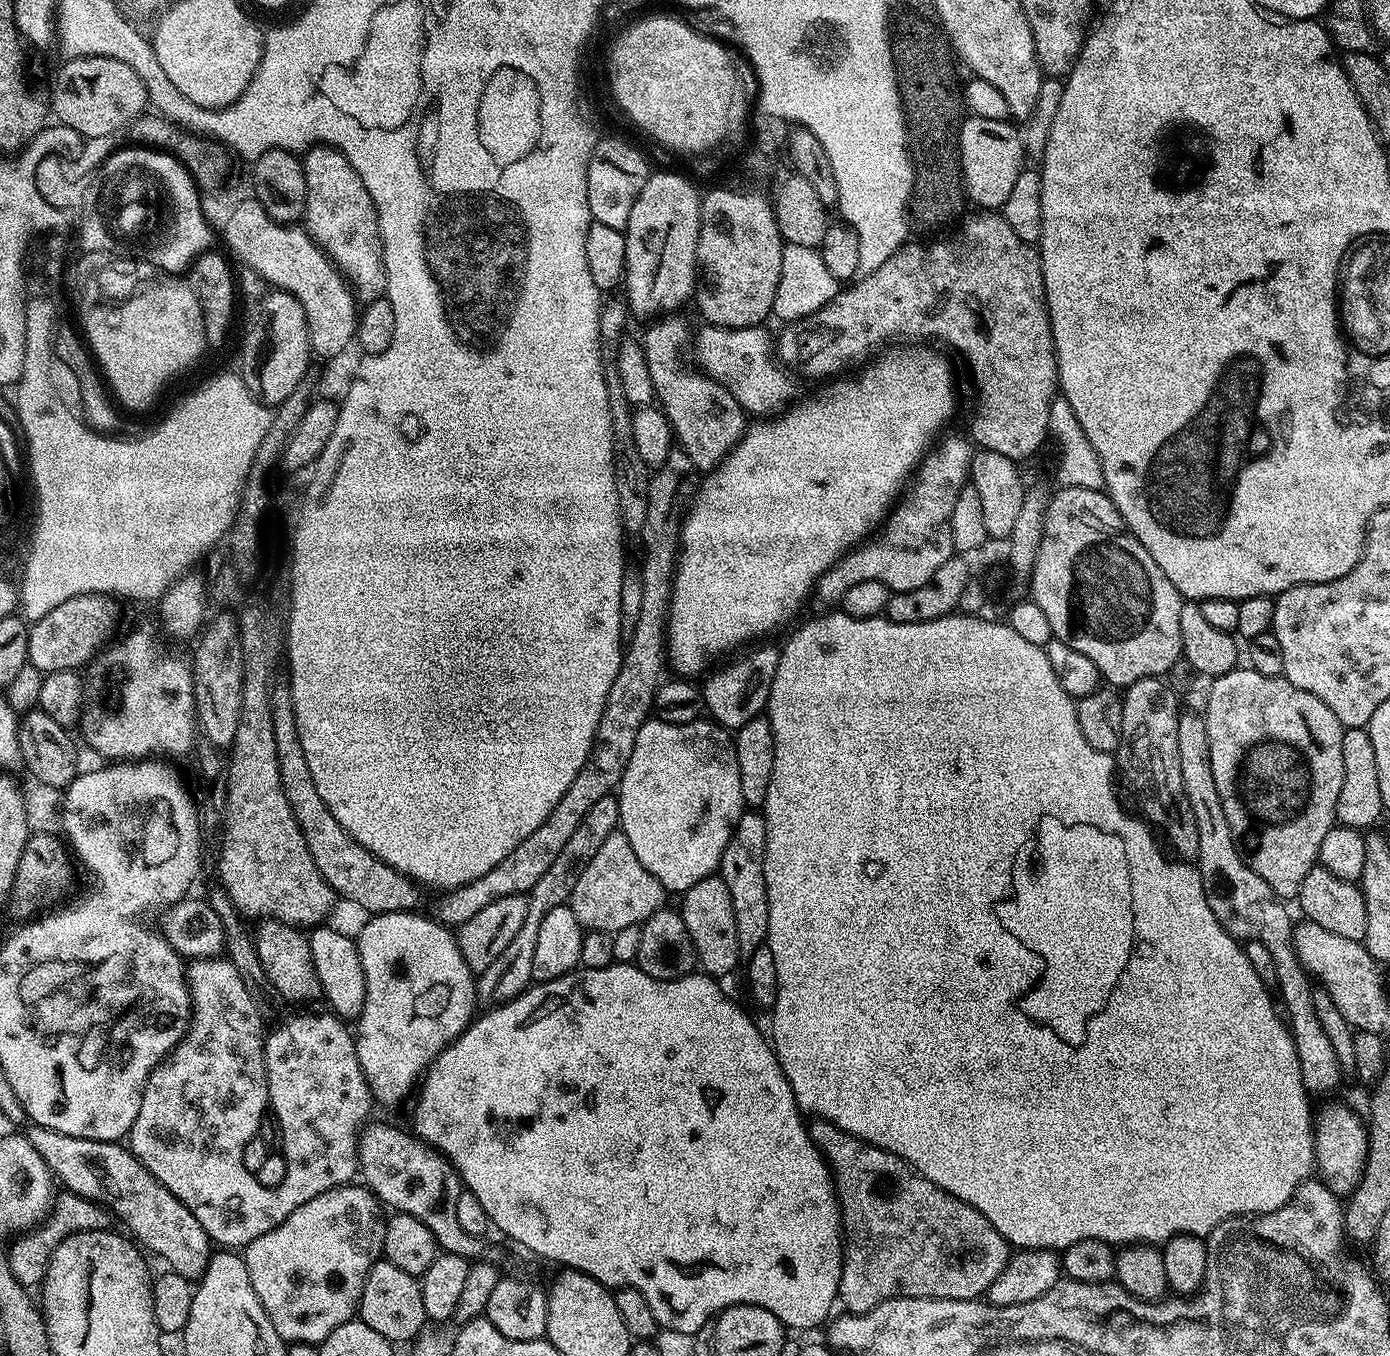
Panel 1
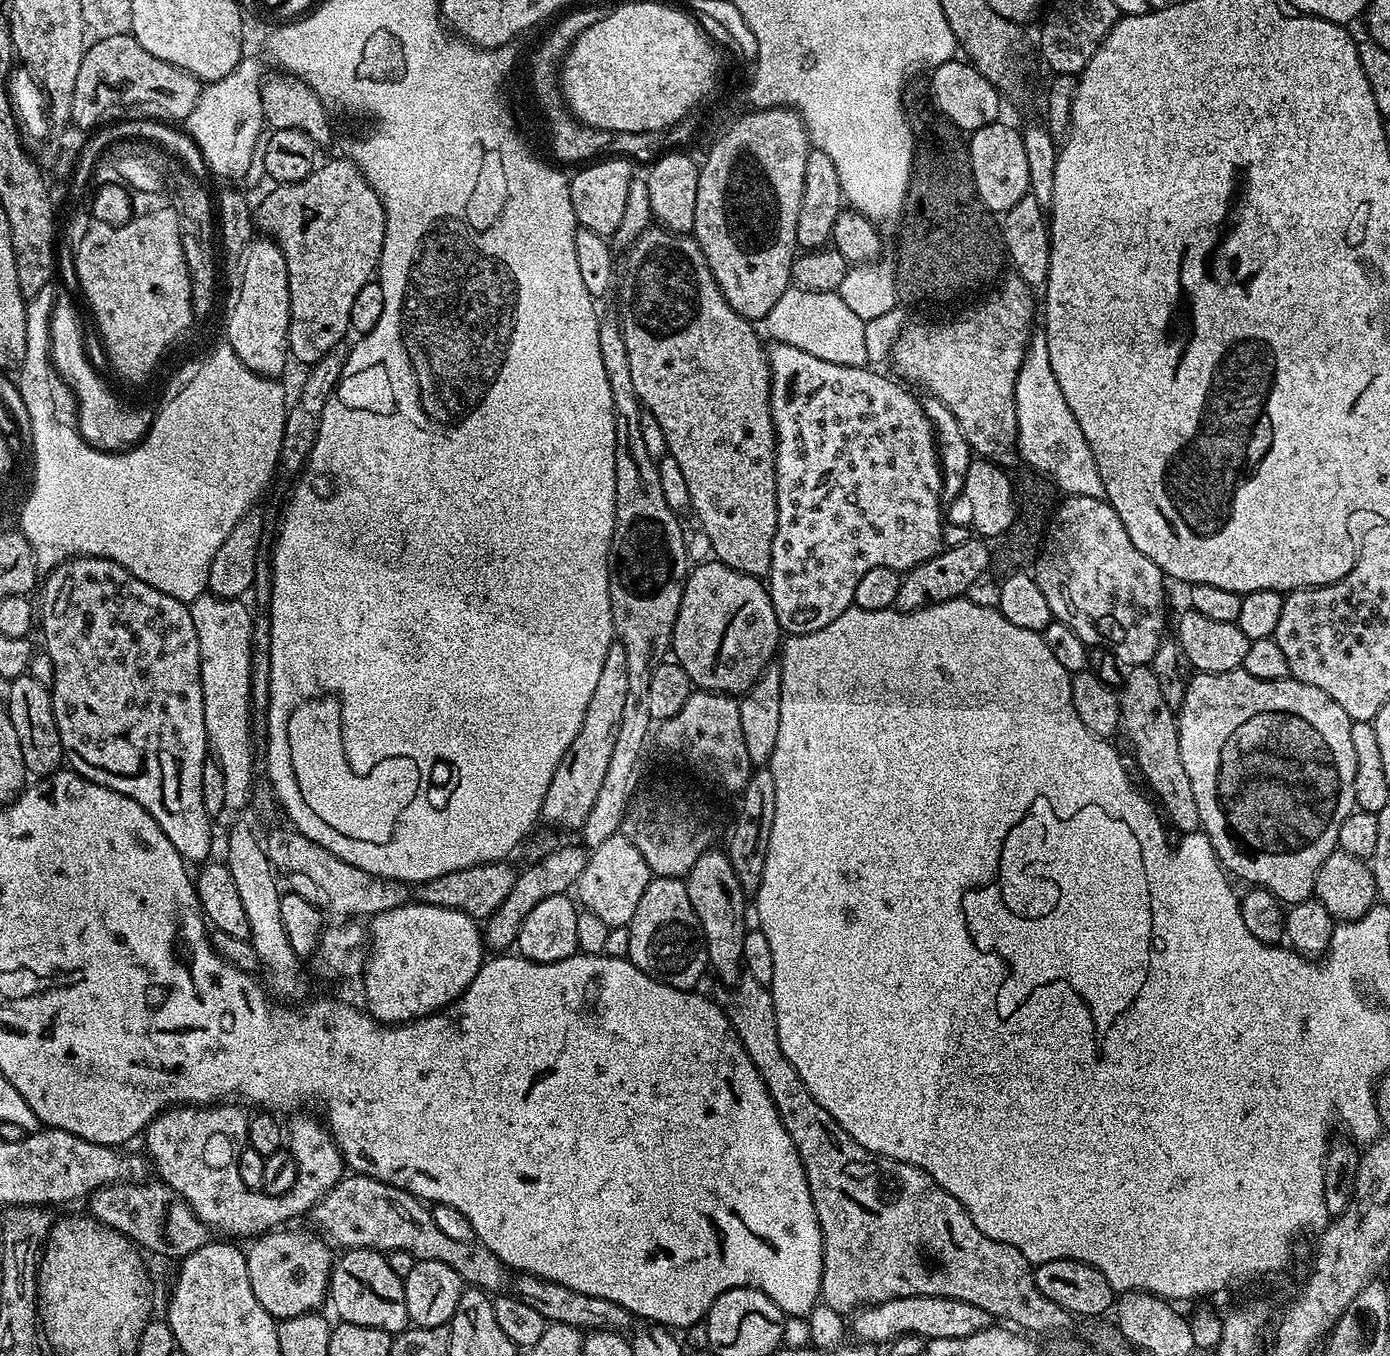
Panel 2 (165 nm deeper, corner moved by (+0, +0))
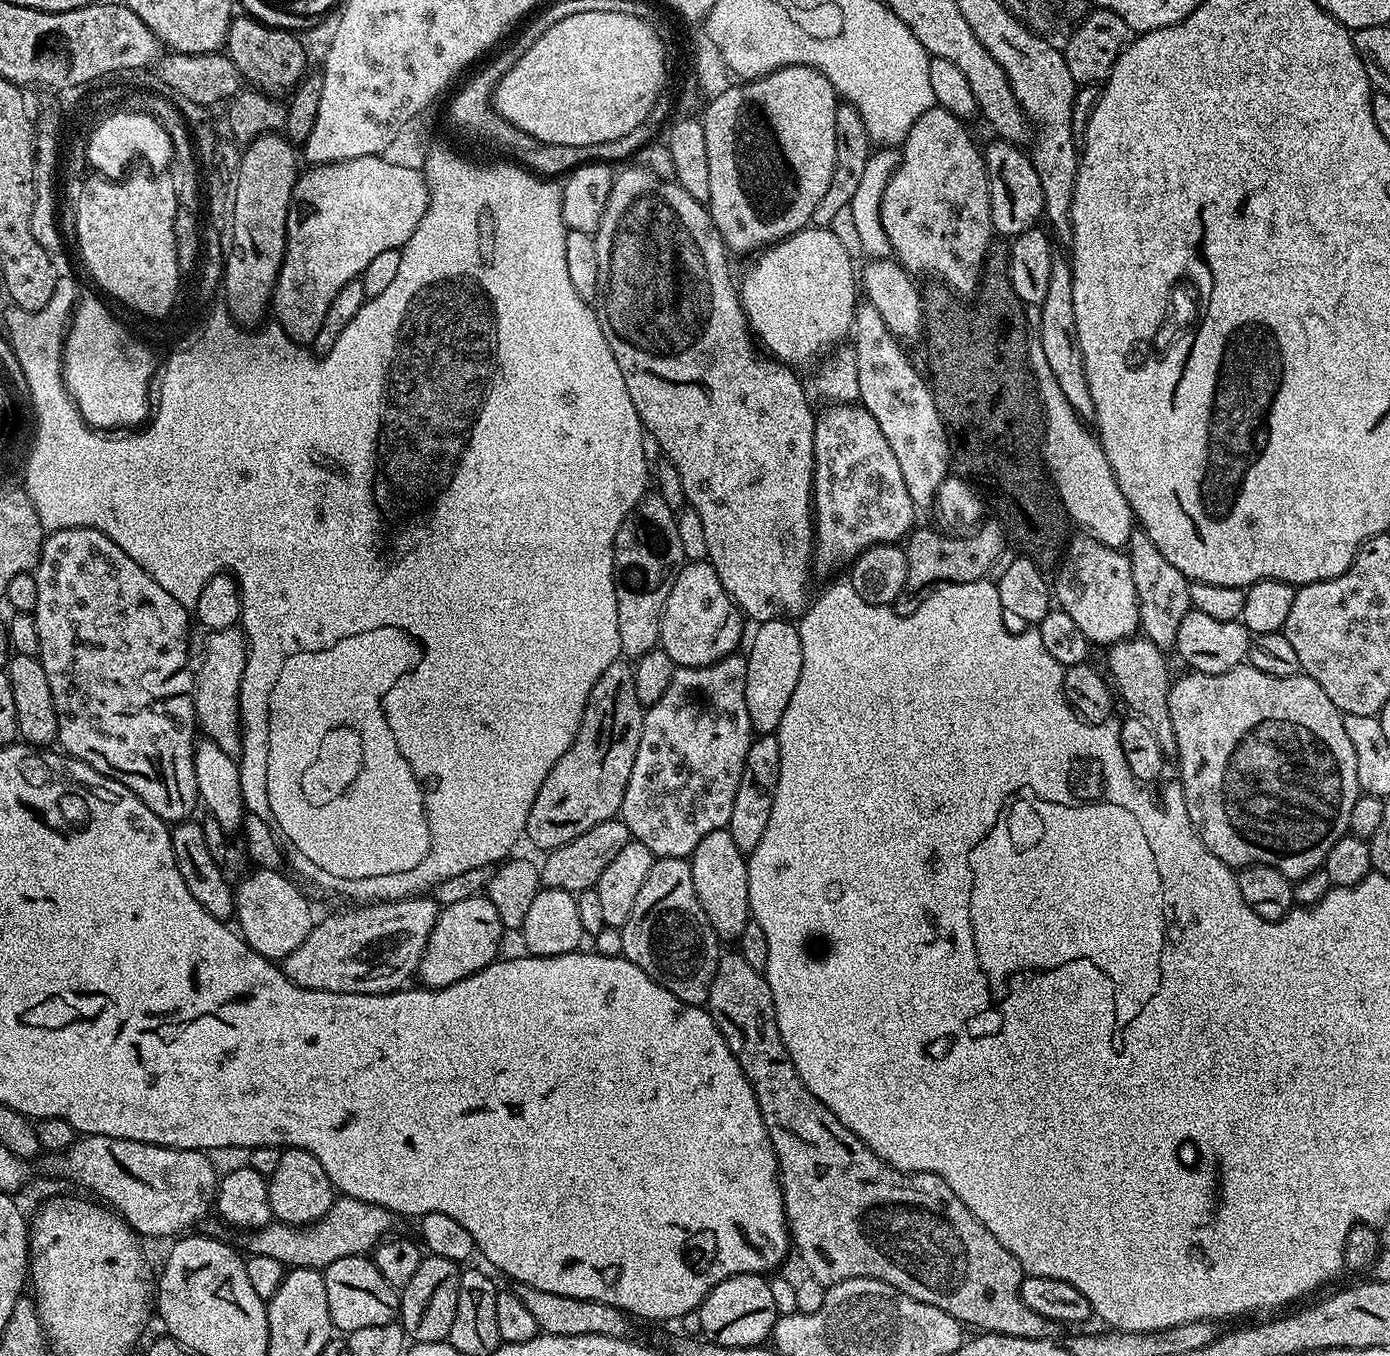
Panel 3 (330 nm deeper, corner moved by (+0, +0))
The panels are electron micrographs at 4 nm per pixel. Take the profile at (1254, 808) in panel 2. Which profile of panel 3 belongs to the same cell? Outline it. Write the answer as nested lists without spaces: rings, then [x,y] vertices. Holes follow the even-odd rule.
[[[1247,662],[1240,664],[1236,668],[1226,670],[1222,674],[1206,674],[1205,672],[1189,671],[1188,676],[1184,676],[1180,681],[1173,683],[1168,690],[1168,705],[1170,706],[1170,722],[1174,726],[1174,734],[1176,735],[1176,756],[1180,760],[1180,776],[1178,783],[1184,788],[1184,797],[1186,798],[1186,814],[1190,814],[1190,822],[1194,826],[1194,830],[1199,834],[1200,841],[1207,846],[1216,857],[1233,870],[1245,868],[1247,864],[1265,864],[1266,866],[1274,866],[1274,870],[1282,870],[1282,874],[1286,874],[1289,880],[1295,882],[1301,876],[1317,871],[1323,865],[1326,854],[1330,854],[1330,846],[1334,846],[1334,842],[1338,842],[1348,832],[1348,823],[1350,822],[1350,810],[1354,806],[1356,799],[1361,796],[1360,787],[1358,786],[1358,762],[1354,762],[1354,742],[1350,742],[1350,737],[1346,735],[1346,726],[1344,725],[1344,716],[1334,706],[1334,702],[1330,702],[1330,698],[1326,698],[1326,690],[1322,690],[1322,686],[1318,686],[1318,682],[1314,682],[1314,678],[1306,675],[1287,676],[1286,678],[1278,678],[1274,674],[1262,674],[1262,670],[1255,668],[1253,664]]]

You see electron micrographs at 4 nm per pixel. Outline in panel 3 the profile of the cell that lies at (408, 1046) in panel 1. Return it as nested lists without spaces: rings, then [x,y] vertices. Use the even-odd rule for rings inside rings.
[[[481,894],[479,896],[475,896],[474,898],[465,898],[463,902],[454,902],[453,904],[445,904],[441,907],[440,916],[434,922],[434,930],[430,930],[430,942],[426,946],[426,950],[422,954],[422,958],[420,959],[420,966],[418,969],[418,980],[423,987],[426,988],[445,988],[446,986],[450,986],[454,982],[458,982],[462,978],[470,978],[470,974],[474,974],[478,970],[482,970],[486,965],[492,963],[493,960],[497,959],[501,955],[500,952],[500,939],[506,935],[506,929],[504,924],[498,918],[498,910],[494,910],[494,902],[490,902],[487,898],[487,895]]]

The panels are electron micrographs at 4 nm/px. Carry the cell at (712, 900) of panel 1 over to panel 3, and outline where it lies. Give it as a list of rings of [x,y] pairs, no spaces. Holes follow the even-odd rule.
[[[719,828],[706,834],[706,838],[698,842],[698,846],[692,851],[690,863],[694,878],[694,894],[698,894],[698,902],[702,902],[702,910],[710,926],[716,931],[717,937],[725,941],[739,941],[742,930],[746,930],[750,919],[746,853],[738,850],[727,828]]]

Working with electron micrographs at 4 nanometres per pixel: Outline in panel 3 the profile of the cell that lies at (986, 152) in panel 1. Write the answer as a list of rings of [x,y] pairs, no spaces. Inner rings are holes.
[[[999,138],[993,141],[993,144],[988,149],[985,147],[982,152],[988,171],[992,226],[999,235],[1001,232],[1002,235],[1008,236],[1007,238],[1015,238],[1041,223],[1044,216],[1042,182],[1038,182],[1031,155],[1020,149],[1023,147]]]

